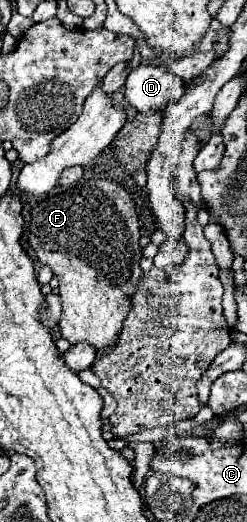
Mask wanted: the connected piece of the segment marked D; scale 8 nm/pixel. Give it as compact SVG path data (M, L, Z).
M139 65L125 83L125 99L141 113L153 109L165 109L169 101L177 101L183 95L185 81L177 77L165 65Z

